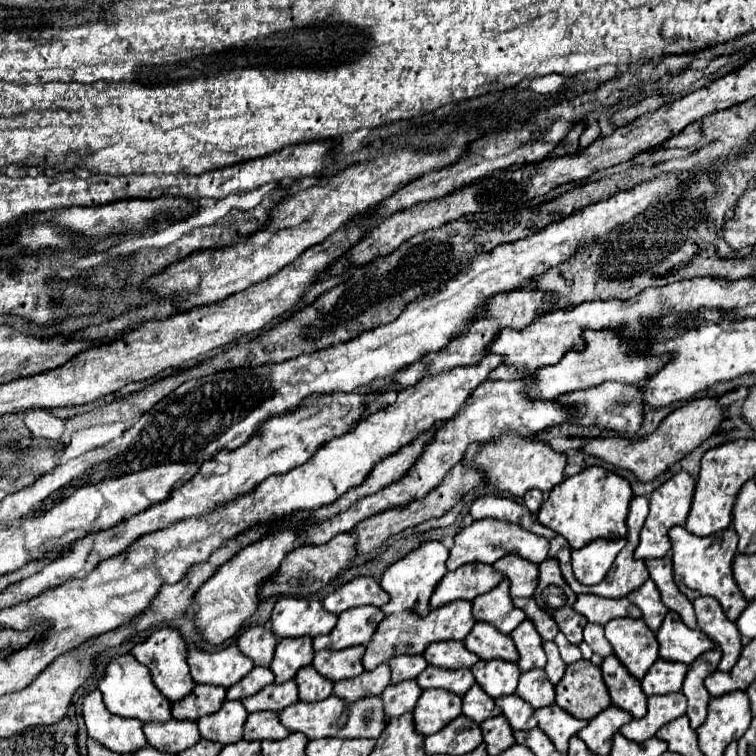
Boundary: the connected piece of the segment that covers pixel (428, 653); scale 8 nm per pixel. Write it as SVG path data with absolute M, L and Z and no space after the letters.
M447 640L447 642L435 642L427 646L423 652L423 658L427 664L445 668L445 670L459 670L459 668L471 668L473 664L479 662L477 654L469 652L463 642L457 640Z

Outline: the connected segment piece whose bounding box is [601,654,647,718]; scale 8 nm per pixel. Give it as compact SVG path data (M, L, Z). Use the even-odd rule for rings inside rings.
M607 656L601 664L603 680L607 684L611 704L631 712L633 718L643 718L647 712L647 696L641 690L641 684L637 678L633 678L625 666L621 666L617 656Z

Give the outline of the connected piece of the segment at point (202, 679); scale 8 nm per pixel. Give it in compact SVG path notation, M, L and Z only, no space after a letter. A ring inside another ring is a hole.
M191 644L187 650L187 664L197 684L217 684L223 688L239 682L253 668L253 662L245 658L235 644L219 652L205 652Z

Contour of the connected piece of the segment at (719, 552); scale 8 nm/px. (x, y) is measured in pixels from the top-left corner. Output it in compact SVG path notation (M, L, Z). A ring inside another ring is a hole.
M675 526L669 530L671 538L671 554L673 554L673 570L677 562L677 586L679 590L693 602L699 596L713 596L721 602L727 618L735 622L739 614L745 610L747 600L743 598L739 586L733 580L733 558L737 554L737 532L733 528L727 528L723 532L711 534L707 538L695 536L687 532L683 526Z

